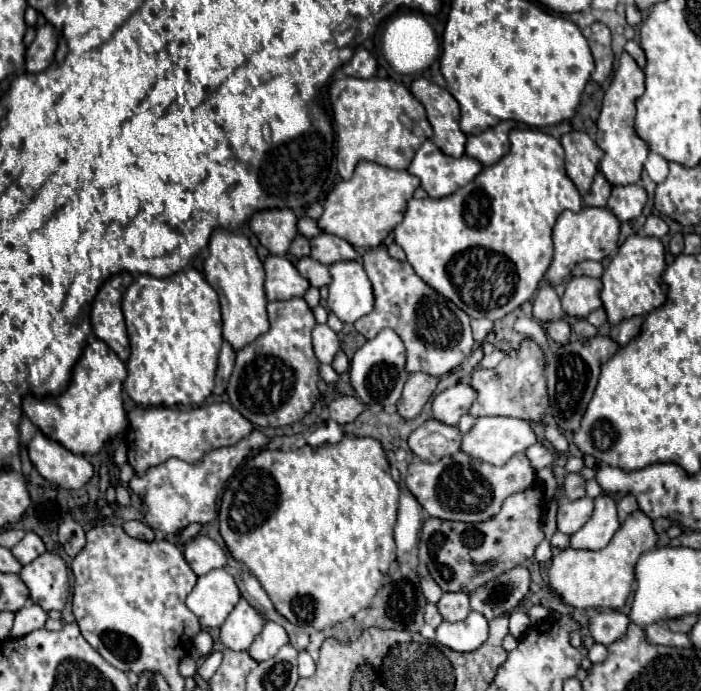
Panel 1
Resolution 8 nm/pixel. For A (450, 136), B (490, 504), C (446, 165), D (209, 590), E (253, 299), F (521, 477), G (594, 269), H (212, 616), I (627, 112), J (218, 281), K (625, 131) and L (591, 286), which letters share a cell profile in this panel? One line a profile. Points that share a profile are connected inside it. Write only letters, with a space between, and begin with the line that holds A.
A
B F
C
D H
E J
G
I K
L

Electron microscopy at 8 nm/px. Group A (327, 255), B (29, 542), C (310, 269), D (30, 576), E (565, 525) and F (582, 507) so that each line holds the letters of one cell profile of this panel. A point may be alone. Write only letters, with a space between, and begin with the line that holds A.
A
B
C
D
E F

